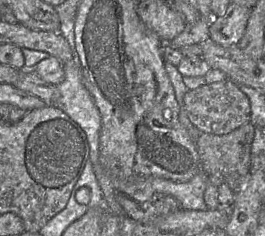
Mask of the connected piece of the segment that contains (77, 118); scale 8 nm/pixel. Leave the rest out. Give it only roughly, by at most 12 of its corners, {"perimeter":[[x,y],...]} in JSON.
{"perimeter":[[64,64],[53,104],[82,128],[98,163],[100,112],[79,67]]}

